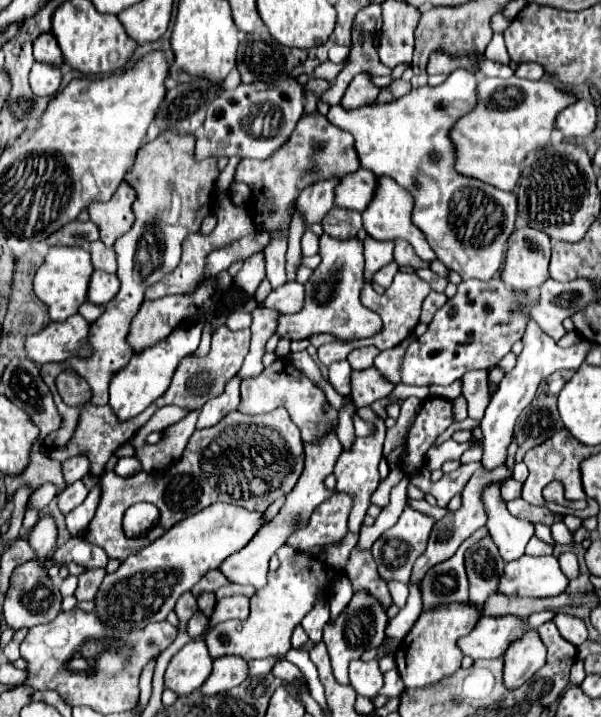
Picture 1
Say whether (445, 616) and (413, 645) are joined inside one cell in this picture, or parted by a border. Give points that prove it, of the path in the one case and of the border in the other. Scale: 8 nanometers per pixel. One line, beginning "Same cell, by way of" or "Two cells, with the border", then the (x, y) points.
Same cell, by way of (429, 633)

